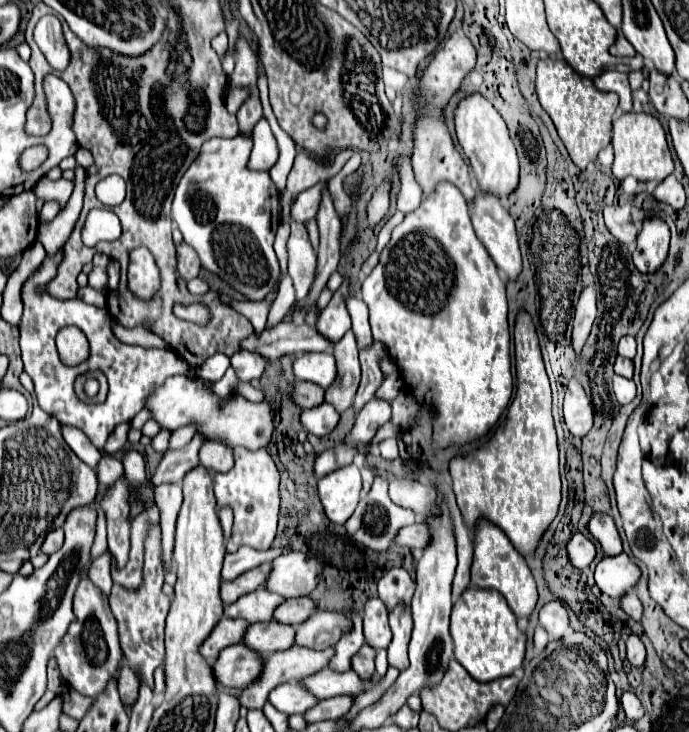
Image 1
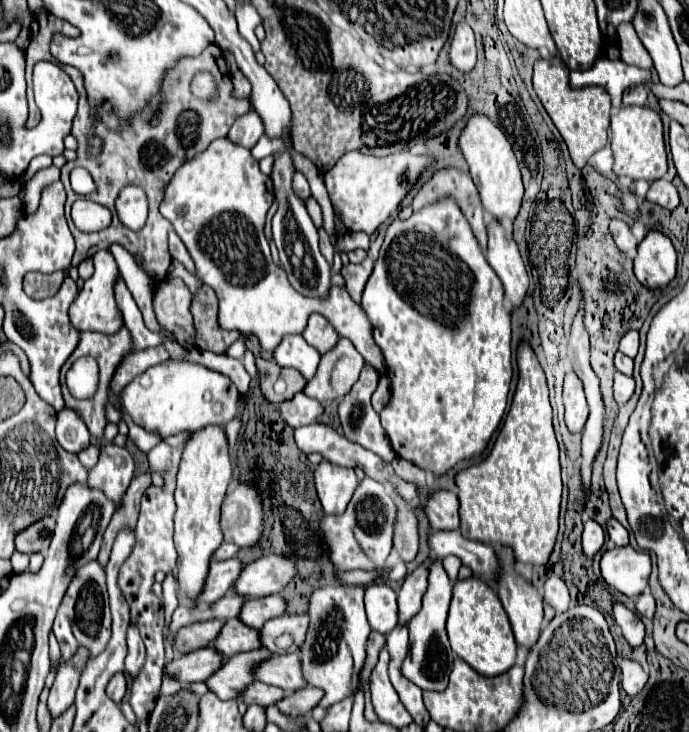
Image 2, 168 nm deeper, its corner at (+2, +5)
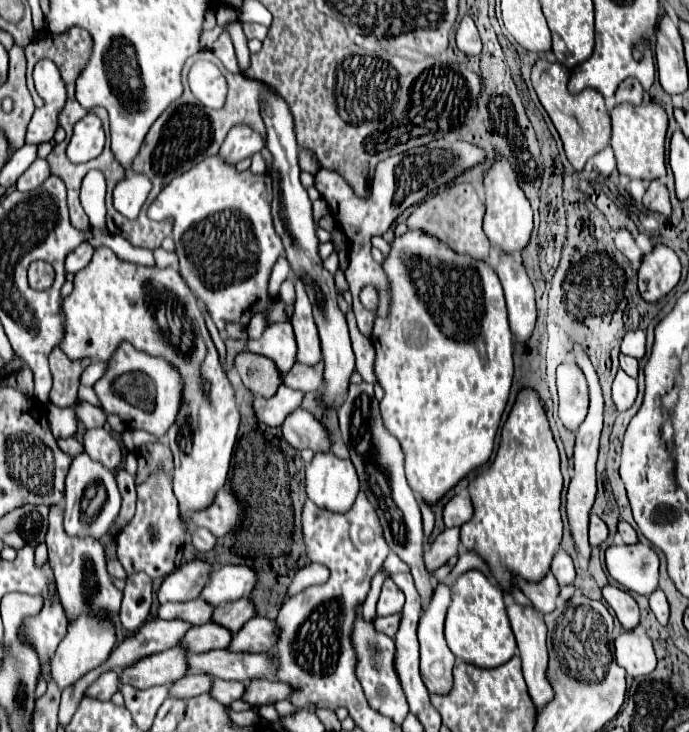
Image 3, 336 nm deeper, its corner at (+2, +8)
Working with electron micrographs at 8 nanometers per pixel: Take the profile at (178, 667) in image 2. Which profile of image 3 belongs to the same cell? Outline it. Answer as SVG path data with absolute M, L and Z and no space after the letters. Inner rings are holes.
M174 646L148 658L142 658L132 666L126 666L118 680L120 684L130 684L138 690L146 690L158 684L170 686L184 674L186 674L186 650Z

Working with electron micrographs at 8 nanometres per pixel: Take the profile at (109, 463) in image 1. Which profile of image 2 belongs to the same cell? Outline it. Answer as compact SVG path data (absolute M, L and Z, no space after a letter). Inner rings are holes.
M90 445L88 449L84 449L82 453L78 453L78 459L80 463L86 467L86 469L92 469L96 463L98 463L98 457L100 457L100 449Z

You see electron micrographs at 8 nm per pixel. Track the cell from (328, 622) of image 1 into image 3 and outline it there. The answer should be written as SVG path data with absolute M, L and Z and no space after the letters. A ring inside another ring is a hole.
M250 618L240 632L232 634L226 650L230 652L270 652L278 640L278 630L268 618Z

